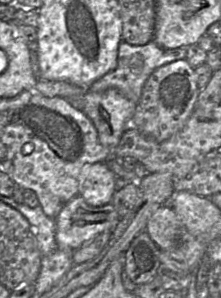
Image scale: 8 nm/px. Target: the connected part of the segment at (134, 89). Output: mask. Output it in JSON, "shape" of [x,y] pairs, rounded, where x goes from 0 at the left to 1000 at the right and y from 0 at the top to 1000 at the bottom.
{"shape":[[[692,134],[656,151],[593,151],[552,138],[534,158],[534,218],[525,232],[475,248],[448,268],[398,292],[407,309],[466,309],[498,295],[525,295],[552,309],[588,339],[624,349],[643,319],[656,275],[688,242],[710,228],[796,201],[833,201],[851,158],[805,158],[792,164],[738,164]]]}

